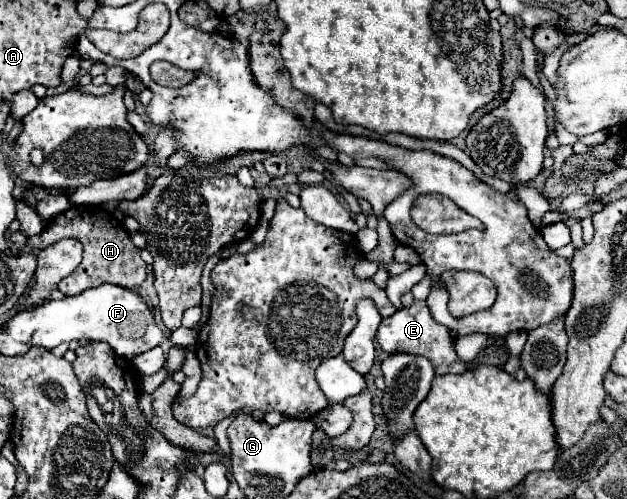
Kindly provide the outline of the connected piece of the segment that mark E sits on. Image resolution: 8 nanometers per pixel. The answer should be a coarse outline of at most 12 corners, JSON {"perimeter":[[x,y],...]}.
{"perimeter":[[414,301],[376,331],[386,353],[426,357],[436,375],[462,373],[454,339]]}

